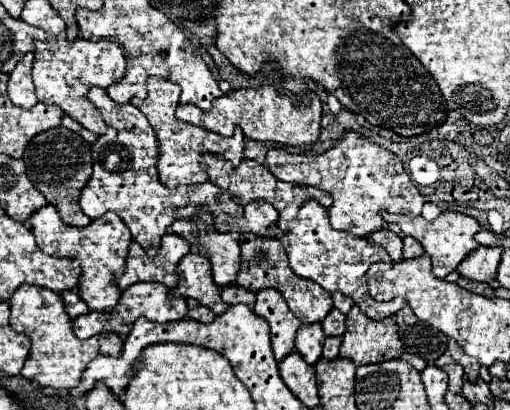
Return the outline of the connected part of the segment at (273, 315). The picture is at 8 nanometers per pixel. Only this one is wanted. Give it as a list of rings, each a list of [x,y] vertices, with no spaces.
[[[272,288],[260,290],[256,294],[254,314],[262,316],[268,322],[274,358],[280,362],[294,350],[294,336],[302,322],[290,312],[288,304],[282,300],[282,294]]]

